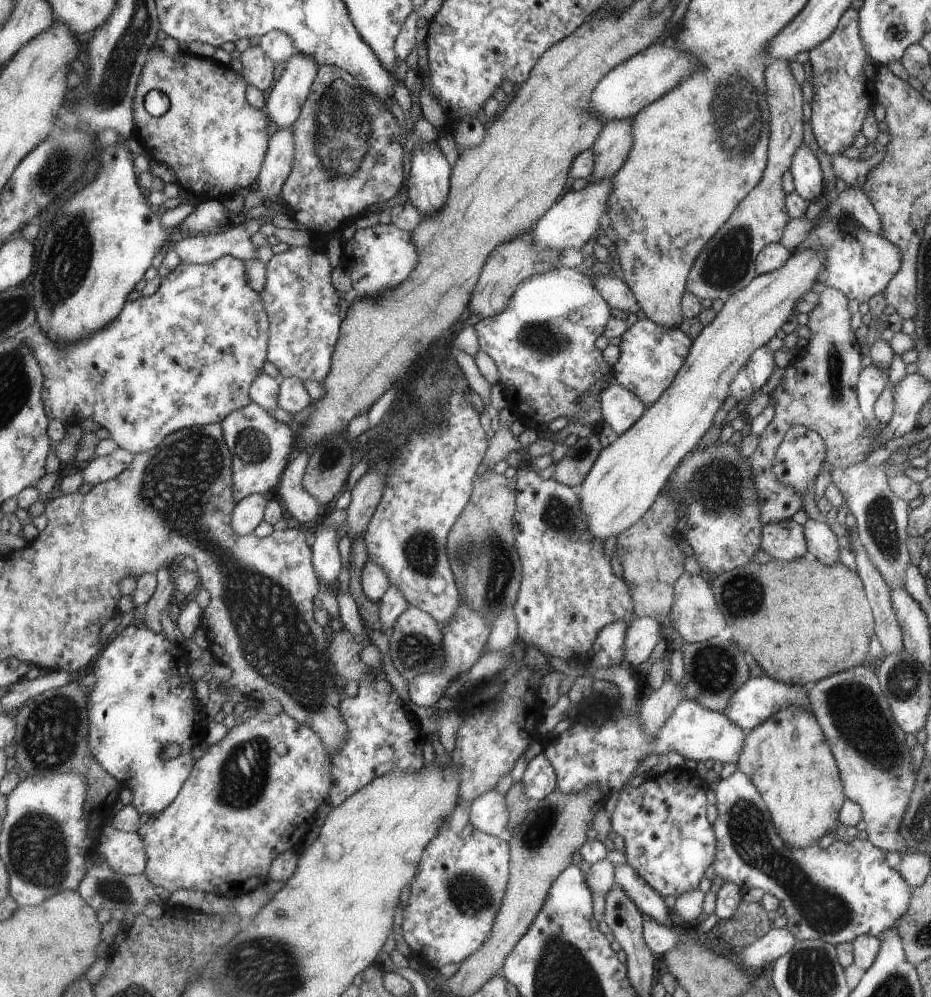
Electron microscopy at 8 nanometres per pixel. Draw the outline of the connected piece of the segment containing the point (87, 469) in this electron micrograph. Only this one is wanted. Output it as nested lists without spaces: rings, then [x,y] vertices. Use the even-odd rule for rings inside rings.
[[[120,447],[110,455],[95,457],[93,461],[81,466],[84,482],[92,486],[108,482],[129,469],[132,459],[133,455]]]

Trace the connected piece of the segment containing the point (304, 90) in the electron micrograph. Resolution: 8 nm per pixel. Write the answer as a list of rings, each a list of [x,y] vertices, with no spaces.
[[[297,52],[286,61],[285,70],[273,84],[263,107],[279,129],[290,128],[295,123],[318,68],[311,58]]]

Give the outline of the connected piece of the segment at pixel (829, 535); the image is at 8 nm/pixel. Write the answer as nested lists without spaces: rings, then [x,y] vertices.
[[[807,518],[802,525],[807,554],[825,565],[839,561],[837,537],[826,523]]]

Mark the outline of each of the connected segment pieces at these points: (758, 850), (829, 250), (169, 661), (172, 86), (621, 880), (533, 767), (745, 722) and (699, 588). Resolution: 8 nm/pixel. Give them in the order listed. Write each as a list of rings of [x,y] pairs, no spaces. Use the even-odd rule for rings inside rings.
[[[738,771],[721,778],[715,784],[713,794],[717,808],[717,817],[713,822],[716,836],[714,874],[742,891],[759,888],[763,893],[772,894],[779,901],[779,911],[787,919],[784,928],[795,941],[818,939],[836,947],[838,943],[851,942],[861,934],[877,936],[885,929],[891,929],[906,911],[912,888],[904,882],[899,872],[886,864],[886,853],[871,842],[859,839],[851,843],[833,841],[824,849],[819,848],[817,843],[807,847],[791,847],[777,835],[768,808],[763,798],[759,798],[753,782]]]
[[[825,209],[821,211],[793,252],[814,251],[827,263],[815,282],[839,290],[849,301],[867,303],[872,296],[881,293],[898,272],[899,250],[885,238],[865,230],[851,216],[829,216]]]
[[[137,620],[119,635],[112,636],[104,650],[92,664],[91,673],[97,681],[88,694],[88,716],[90,725],[89,748],[93,757],[123,787],[131,791],[131,804],[139,815],[161,813],[180,793],[181,786],[189,777],[191,764],[185,764],[185,756],[189,750],[199,744],[207,732],[210,720],[201,712],[199,706],[199,722],[197,722],[197,704],[193,698],[193,682],[187,674],[187,650],[180,644],[169,642],[165,632],[152,632],[143,627]],[[177,744],[183,750],[183,756],[165,760],[159,758],[163,748]]]
[[[155,40],[155,44],[147,50],[145,61],[143,67],[141,68],[136,88],[132,97],[132,124],[134,129],[132,133],[138,138],[143,150],[145,151],[145,156],[151,161],[157,162],[157,164],[165,164],[175,174],[177,179],[176,184],[184,189],[187,193],[196,196],[201,200],[217,199],[221,200],[223,198],[234,195],[235,193],[244,193],[245,191],[253,188],[253,183],[259,176],[259,164],[264,161],[263,154],[267,149],[267,120],[263,120],[263,112],[251,108],[247,102],[245,102],[245,82],[241,74],[235,73],[231,68],[227,68],[227,65],[219,66],[216,61],[209,60],[209,58],[202,58],[199,56],[191,56],[191,53],[187,51],[177,51],[175,54],[165,54],[161,48],[156,48],[159,45],[159,41]],[[149,90],[159,90],[163,92],[169,98],[169,110],[159,116],[159,118],[151,117],[145,110],[143,110],[143,96],[149,92]]]
[[[615,864],[613,866],[614,884],[625,892],[625,895],[632,900],[637,910],[644,917],[673,928],[668,919],[671,910],[664,906],[663,898],[656,894],[630,865]]]
[[[539,752],[529,760],[521,781],[525,798],[539,802],[556,789],[556,772],[548,758]]]
[[[766,675],[751,676],[728,699],[728,704],[721,713],[737,727],[748,732],[786,705],[801,705],[810,710],[806,698],[801,704],[795,703],[799,688],[798,685],[780,682]]]
[[[689,572],[681,574],[676,582],[675,601],[668,619],[670,626],[679,632],[680,639],[685,643],[707,641],[711,636],[718,636],[719,630],[726,626],[724,614],[719,610],[712,588],[709,588],[709,584],[699,574],[689,574]]]

